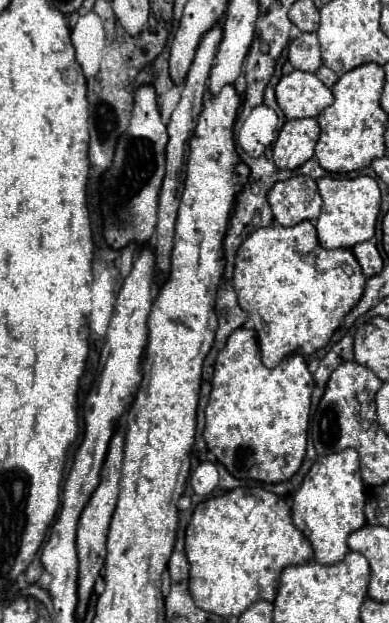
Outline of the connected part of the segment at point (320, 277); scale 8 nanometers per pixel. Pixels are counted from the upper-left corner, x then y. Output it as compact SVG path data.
M301 221L293 227L269 225L253 231L237 251L233 285L239 305L249 313L259 337L263 365L273 369L287 355L309 355L327 345L343 317L357 305L365 291L365 275L349 249L323 249L317 241L317 231L311 221Z

